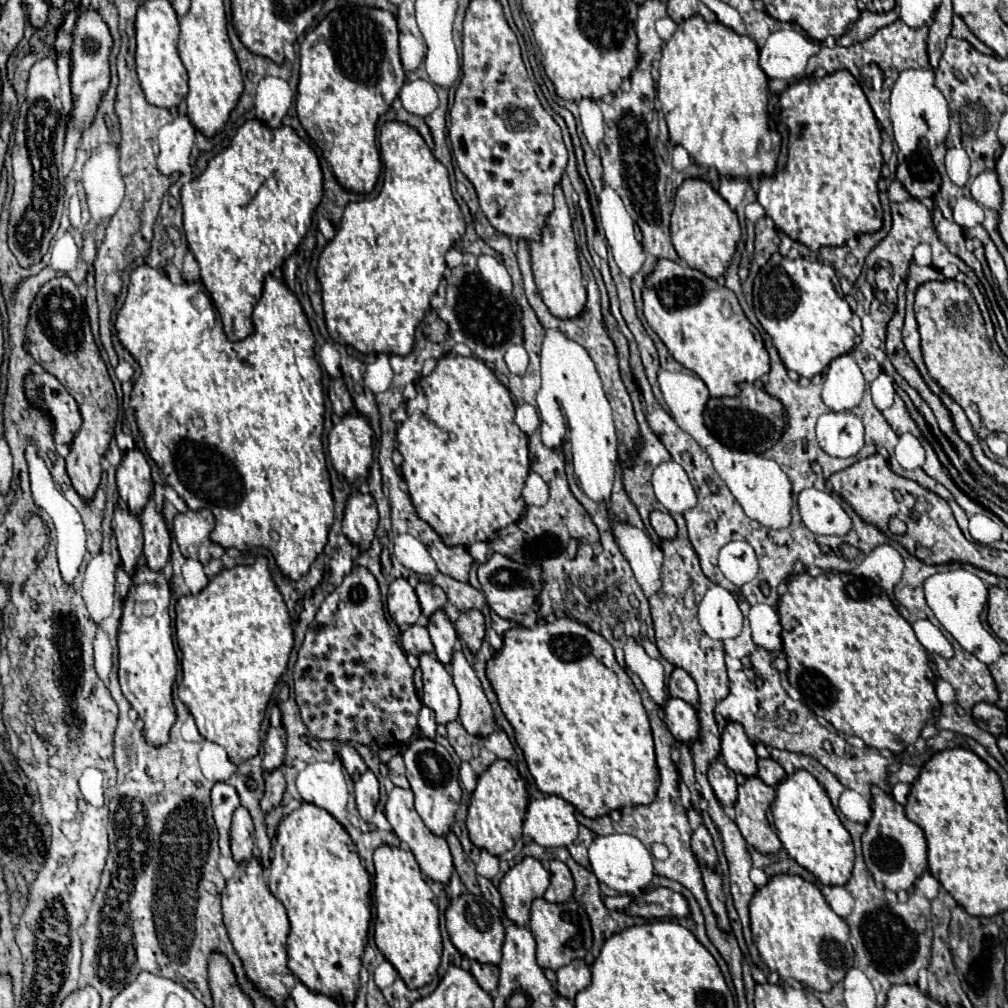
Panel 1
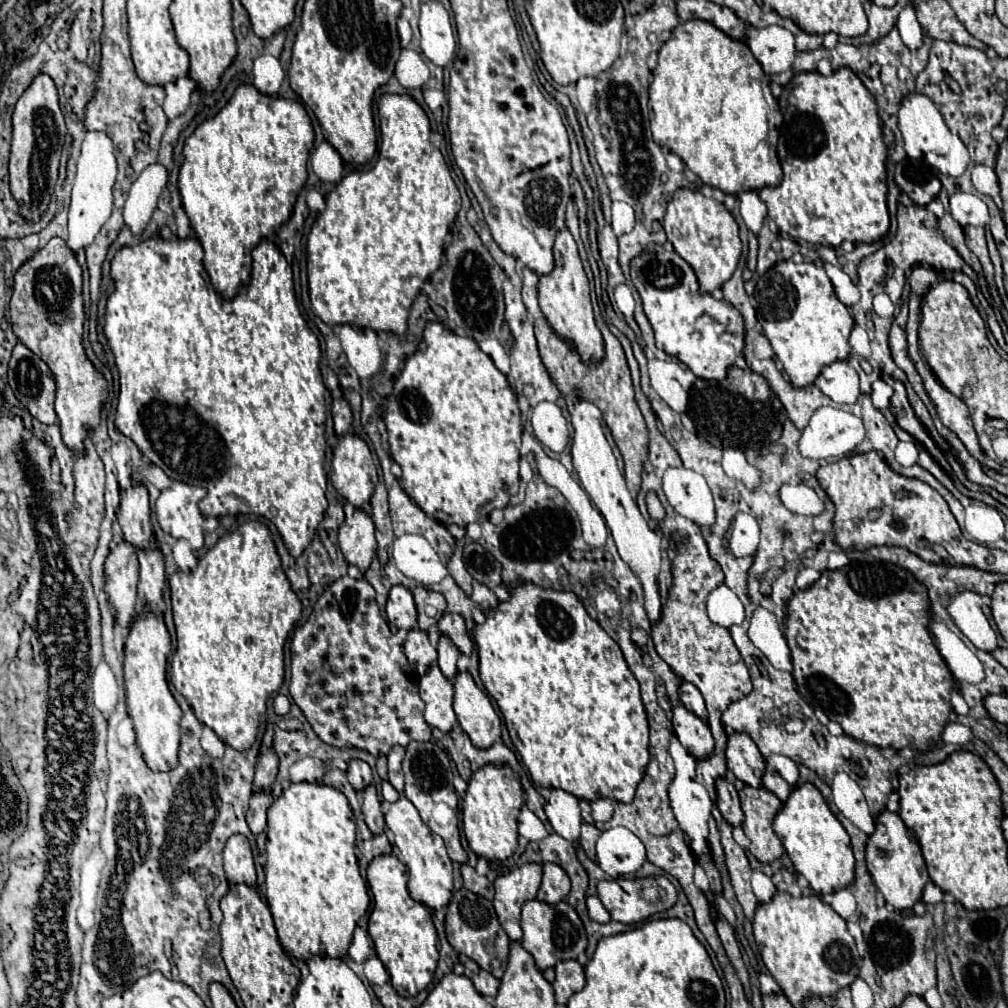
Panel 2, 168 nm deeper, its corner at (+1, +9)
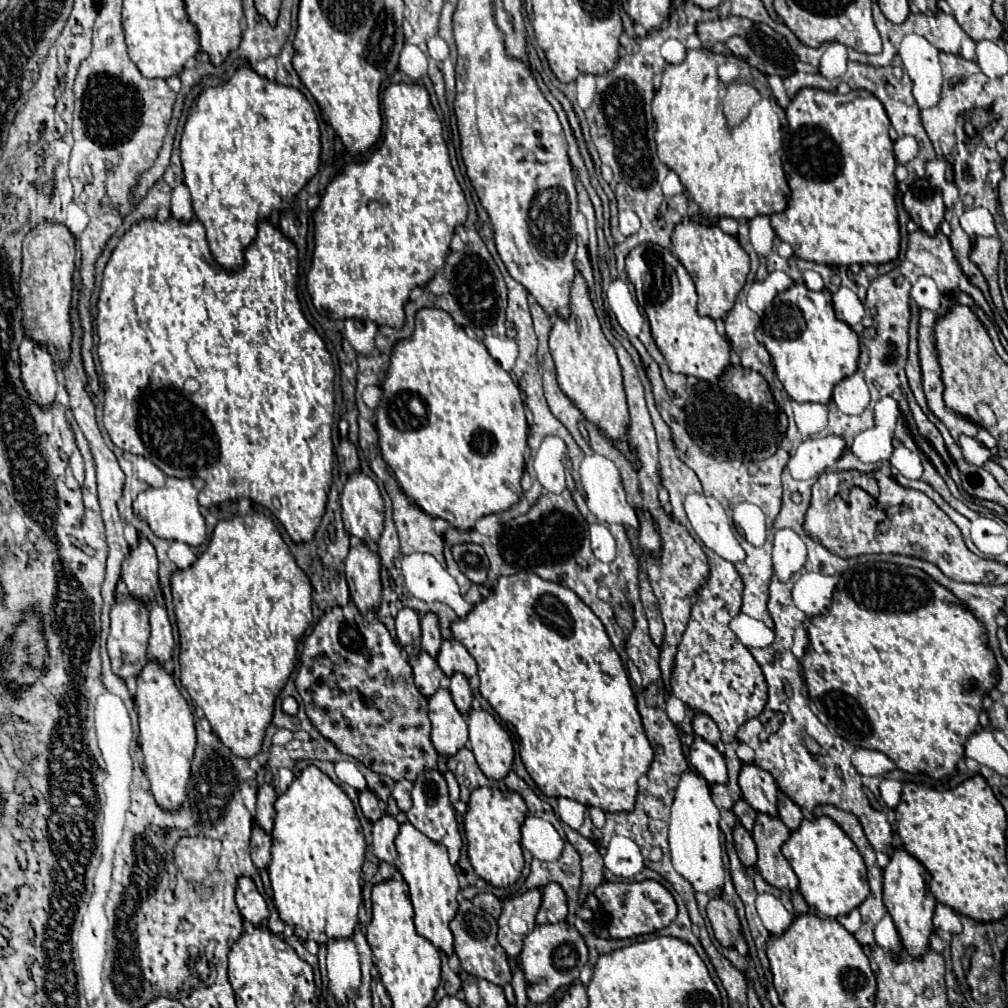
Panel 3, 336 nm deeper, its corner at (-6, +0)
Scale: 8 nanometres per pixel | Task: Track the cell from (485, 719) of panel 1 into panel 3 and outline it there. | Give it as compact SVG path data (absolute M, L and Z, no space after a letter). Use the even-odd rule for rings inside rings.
M472 710L468 714L468 730L472 752L484 776L492 780L506 778L514 764L514 746L510 736L484 710Z

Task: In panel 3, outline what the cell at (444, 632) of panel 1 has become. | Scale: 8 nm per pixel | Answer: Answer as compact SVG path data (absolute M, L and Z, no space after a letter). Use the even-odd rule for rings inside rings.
M454 674L450 678L450 694L454 698L456 708L466 716L472 710L472 690L464 674Z

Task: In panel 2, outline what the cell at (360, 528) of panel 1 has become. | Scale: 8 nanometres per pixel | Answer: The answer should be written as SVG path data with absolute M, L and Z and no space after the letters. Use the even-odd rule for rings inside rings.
M355 509L351 519L347 523L341 523L339 547L347 563L357 565L361 571L365 571L371 565L377 541L375 541L373 519L365 509Z

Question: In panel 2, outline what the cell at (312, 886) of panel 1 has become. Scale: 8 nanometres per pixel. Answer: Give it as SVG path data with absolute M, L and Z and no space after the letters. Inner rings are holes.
M291 783L269 807L265 895L275 919L279 943L289 957L301 961L309 961L313 955L333 955L333 959L347 957L357 921L367 913L371 901L355 857L355 831L357 827L347 797L327 785Z

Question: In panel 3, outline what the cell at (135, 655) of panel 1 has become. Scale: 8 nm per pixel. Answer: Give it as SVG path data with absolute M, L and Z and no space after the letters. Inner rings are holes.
M148 662L142 674L136 678L136 684L136 712L140 718L138 742L144 754L146 778L150 780L154 800L160 808L180 810L180 804L184 804L190 780L190 764L194 760L196 748L192 712L182 694L178 692L172 676L158 662Z

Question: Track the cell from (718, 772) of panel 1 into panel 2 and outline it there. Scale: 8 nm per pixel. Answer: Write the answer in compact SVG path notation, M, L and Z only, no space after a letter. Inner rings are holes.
M719 777L717 783L717 807L721 811L721 815L731 823L731 825L741 825L743 821L743 811L739 805L739 795L735 785L727 779L727 777Z

